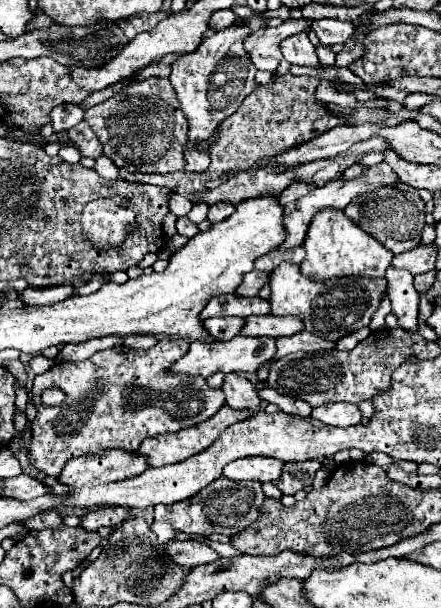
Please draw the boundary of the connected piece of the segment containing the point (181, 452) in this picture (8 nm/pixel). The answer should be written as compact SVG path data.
M228 405L220 407L216 411L214 417L202 421L200 425L194 425L194 427L188 427L188 429L182 429L178 433L168 433L168 435L156 435L156 437L150 437L146 439L138 453L140 455L146 455L150 459L150 467L164 467L164 465L172 465L172 463L180 463L180 461L186 461L188 457L192 455L198 455L202 451L206 451L220 435L222 431L226 431L230 425L238 423L238 421L244 421L244 419L250 419L254 413L252 411L238 411L238 409L232 409Z

